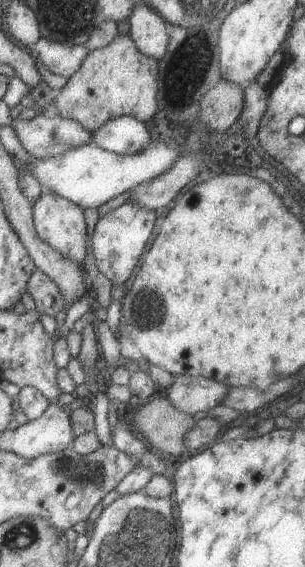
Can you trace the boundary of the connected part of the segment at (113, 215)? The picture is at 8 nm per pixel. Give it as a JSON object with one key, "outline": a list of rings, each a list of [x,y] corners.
{"outline":[[[128,202],[108,211],[99,218],[91,239],[91,249],[97,268],[113,285],[128,282],[128,278],[134,274],[154,228],[156,228],[155,210]]]}

